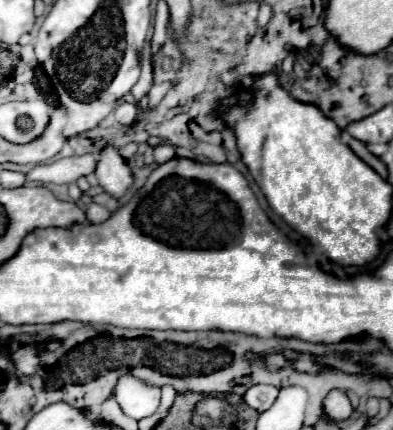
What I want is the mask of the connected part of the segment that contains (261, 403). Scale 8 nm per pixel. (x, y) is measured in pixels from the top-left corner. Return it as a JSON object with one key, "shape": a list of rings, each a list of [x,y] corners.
{"shape":[[[255,384],[253,388],[249,388],[249,392],[245,392],[243,400],[257,412],[265,412],[271,408],[271,404],[277,398],[277,388],[269,386],[269,384]]]}

